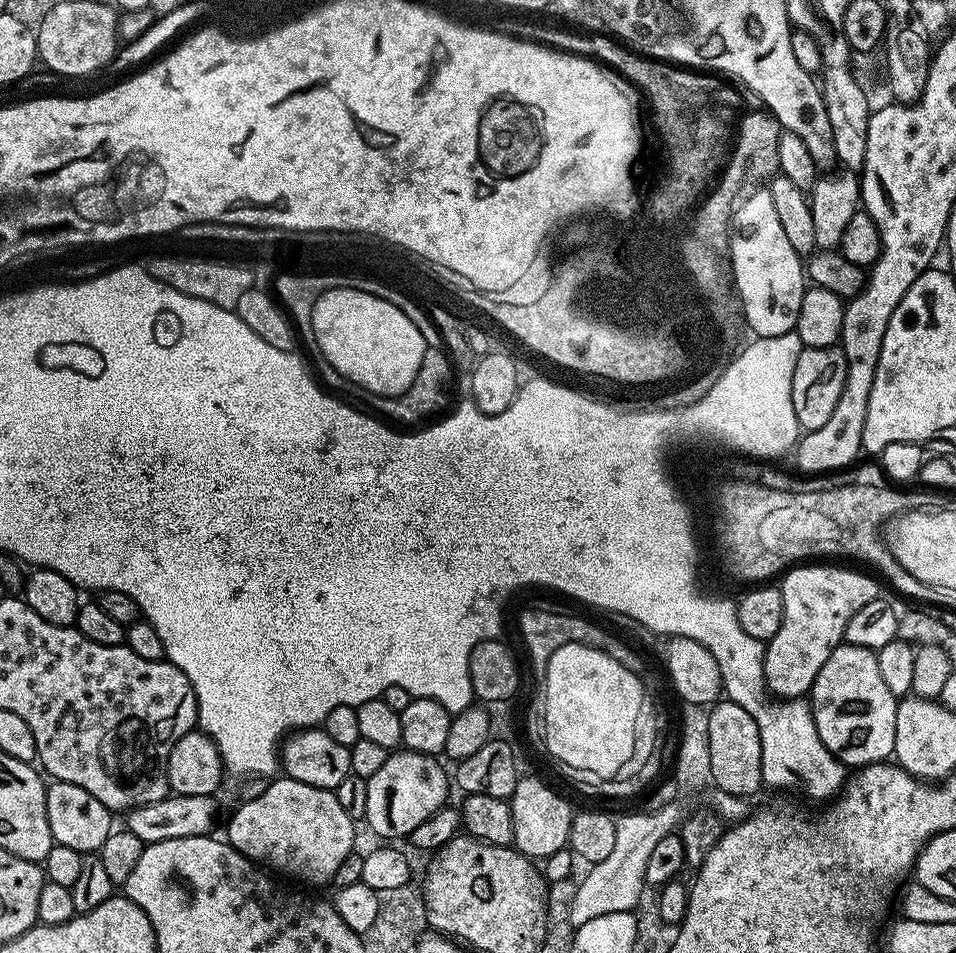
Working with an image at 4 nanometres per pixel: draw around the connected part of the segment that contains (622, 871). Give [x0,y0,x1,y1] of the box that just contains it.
[569,804,682,929]

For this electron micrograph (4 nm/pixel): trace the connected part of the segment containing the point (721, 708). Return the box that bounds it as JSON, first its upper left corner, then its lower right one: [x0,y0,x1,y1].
[708,698,763,798]

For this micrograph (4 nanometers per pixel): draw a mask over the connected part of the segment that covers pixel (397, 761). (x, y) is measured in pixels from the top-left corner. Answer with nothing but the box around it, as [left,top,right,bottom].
[364,750,450,842]

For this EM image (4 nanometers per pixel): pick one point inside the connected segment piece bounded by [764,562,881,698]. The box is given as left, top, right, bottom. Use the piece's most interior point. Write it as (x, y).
(818, 600)

